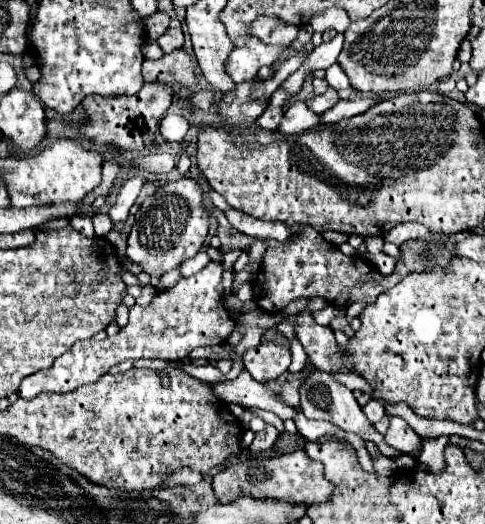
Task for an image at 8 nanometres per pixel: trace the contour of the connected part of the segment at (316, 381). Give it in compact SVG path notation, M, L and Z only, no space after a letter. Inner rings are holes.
M315 370L315 372L311 372L311 374L305 378L305 382L303 382L303 386L301 386L301 404L299 404L299 408L301 408L301 412L303 412L307 418L327 420L327 422L339 426L341 430L353 432L353 434L361 436L363 440L375 442L377 448L387 457L392 458L402 454L386 444L383 436L373 428L373 424L371 424L371 422L367 420L367 416L363 414L363 410L361 410L359 402L355 400L353 392L351 392L349 388L337 384L337 382L333 380L333 374L329 374L329 372Z

